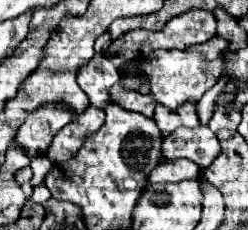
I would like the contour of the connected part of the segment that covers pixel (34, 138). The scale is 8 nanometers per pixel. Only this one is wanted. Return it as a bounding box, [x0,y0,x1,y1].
[17,102,75,156]

